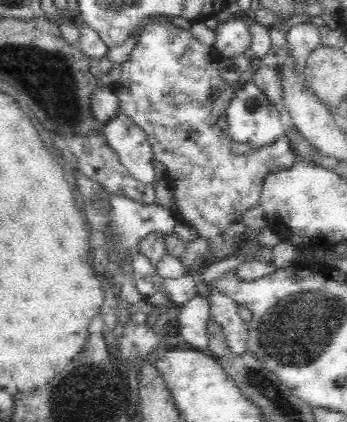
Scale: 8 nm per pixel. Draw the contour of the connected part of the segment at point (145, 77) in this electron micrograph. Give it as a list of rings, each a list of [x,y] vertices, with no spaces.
[[[151,22],[137,38],[128,59],[120,64],[120,78],[111,85],[119,97],[121,111],[145,131],[153,149],[154,160],[159,161],[166,169],[164,179],[177,200],[177,207],[172,209],[173,212],[178,214],[181,222],[195,227],[199,237],[210,242],[210,252],[216,261],[243,251],[239,248],[238,239],[224,238],[224,232],[233,224],[241,222],[247,210],[259,206],[265,180],[271,174],[289,169],[297,162],[294,148],[286,135],[261,148],[248,148],[246,154],[231,152],[233,140],[216,122],[230,105],[238,85],[223,80],[219,72],[222,57],[215,46],[199,41],[193,37],[191,31],[176,27],[171,22]]]

